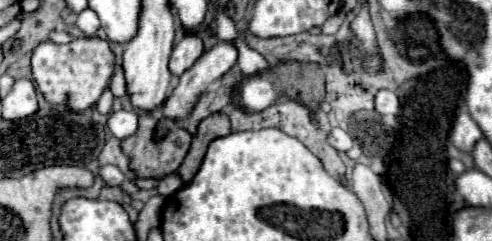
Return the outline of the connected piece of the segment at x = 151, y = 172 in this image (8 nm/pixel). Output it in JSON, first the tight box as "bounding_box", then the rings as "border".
{"bounding_box":[122,114,192,178],"border":[[[142,114],[140,124],[138,124],[138,132],[134,136],[122,140],[122,148],[132,158],[132,170],[136,172],[138,178],[148,178],[148,176],[160,178],[160,176],[166,176],[170,172],[176,172],[178,166],[182,164],[182,160],[186,158],[188,148],[190,148],[192,136],[186,130],[174,128],[162,140],[154,140],[154,126],[156,126],[156,120],[150,114]]]}

